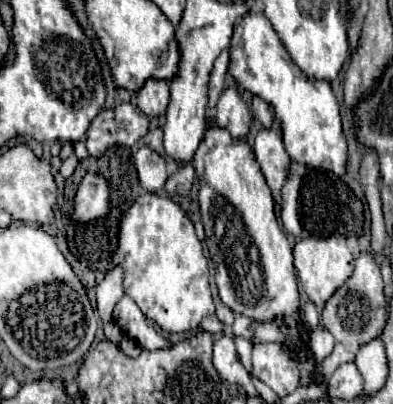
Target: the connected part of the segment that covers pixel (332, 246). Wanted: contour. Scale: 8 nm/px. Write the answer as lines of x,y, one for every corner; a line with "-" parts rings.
336,234
330,238
314,238
308,235
302,240
298,240
294,246
294,266
298,270
302,290
308,294
308,298
316,306
324,306
324,302
330,298
330,294
334,294
334,290
338,290
338,286
342,286
342,282
346,282
346,278
350,278
350,274
354,270
354,258
346,246
344,236

